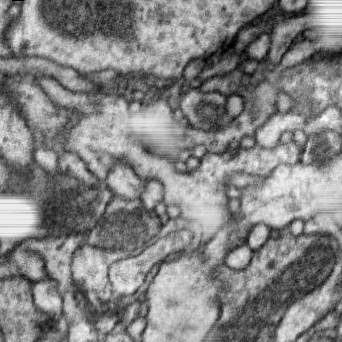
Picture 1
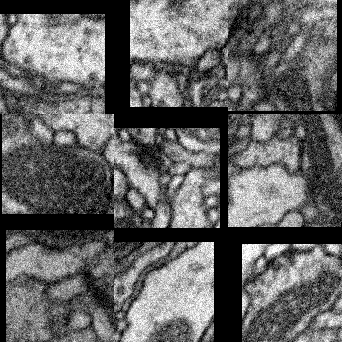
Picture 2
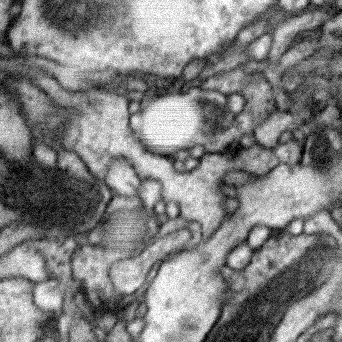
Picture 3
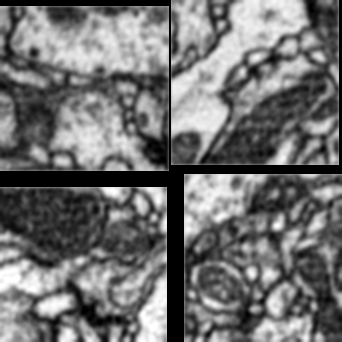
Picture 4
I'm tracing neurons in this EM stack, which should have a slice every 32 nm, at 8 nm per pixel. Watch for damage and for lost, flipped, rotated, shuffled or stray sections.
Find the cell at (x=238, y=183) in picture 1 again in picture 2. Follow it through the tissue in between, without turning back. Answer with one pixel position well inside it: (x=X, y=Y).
(x=212, y=187)

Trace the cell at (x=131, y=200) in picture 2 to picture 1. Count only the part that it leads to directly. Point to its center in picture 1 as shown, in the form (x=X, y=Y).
(x=154, y=196)

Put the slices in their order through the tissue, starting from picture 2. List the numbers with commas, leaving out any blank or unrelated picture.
2, 4, 3, 1

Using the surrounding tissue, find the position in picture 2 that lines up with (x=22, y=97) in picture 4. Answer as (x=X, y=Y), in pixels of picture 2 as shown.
(x=15, y=105)

